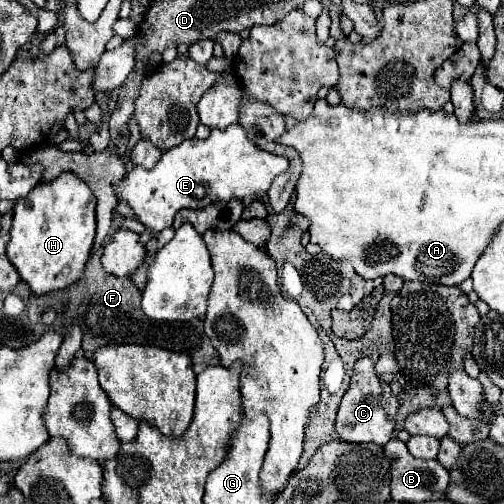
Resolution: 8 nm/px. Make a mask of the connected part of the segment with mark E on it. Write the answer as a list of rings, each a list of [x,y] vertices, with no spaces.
[[[231,125],[227,129],[213,129],[207,139],[191,139],[183,141],[183,145],[177,145],[163,153],[163,157],[157,161],[153,169],[143,169],[135,165],[121,181],[113,185],[115,197],[123,203],[127,203],[133,209],[133,217],[145,225],[145,229],[157,237],[165,227],[171,227],[173,217],[177,211],[185,209],[203,209],[211,203],[219,201],[231,201],[231,199],[245,199],[247,195],[259,195],[263,197],[271,185],[271,181],[281,175],[289,167],[289,159],[277,157],[273,153],[261,151],[245,133],[241,125]]]

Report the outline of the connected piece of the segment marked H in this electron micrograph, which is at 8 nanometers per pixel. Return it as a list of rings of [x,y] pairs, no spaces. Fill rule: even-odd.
[[[63,173],[51,183],[35,185],[13,209],[7,257],[35,295],[67,289],[83,277],[95,239],[95,197],[73,173]]]

